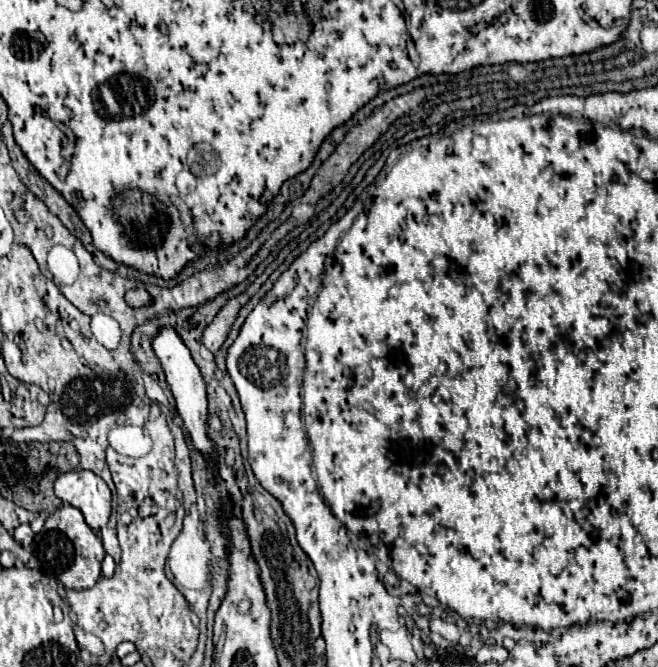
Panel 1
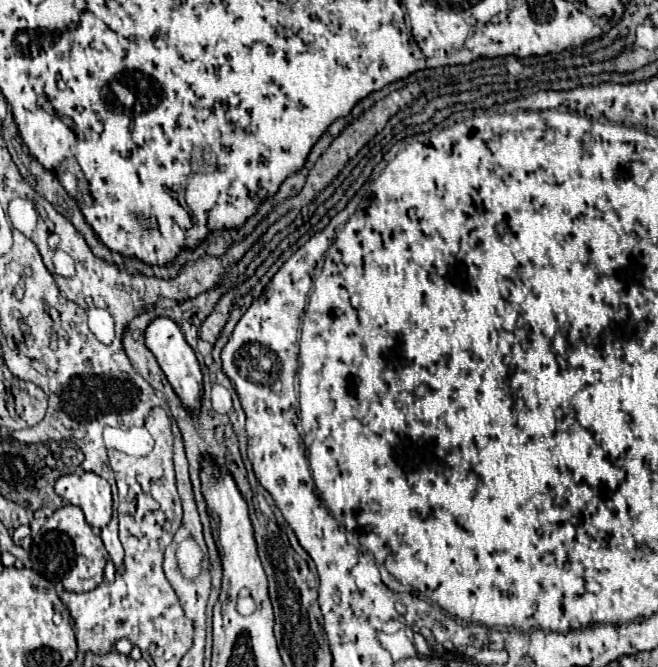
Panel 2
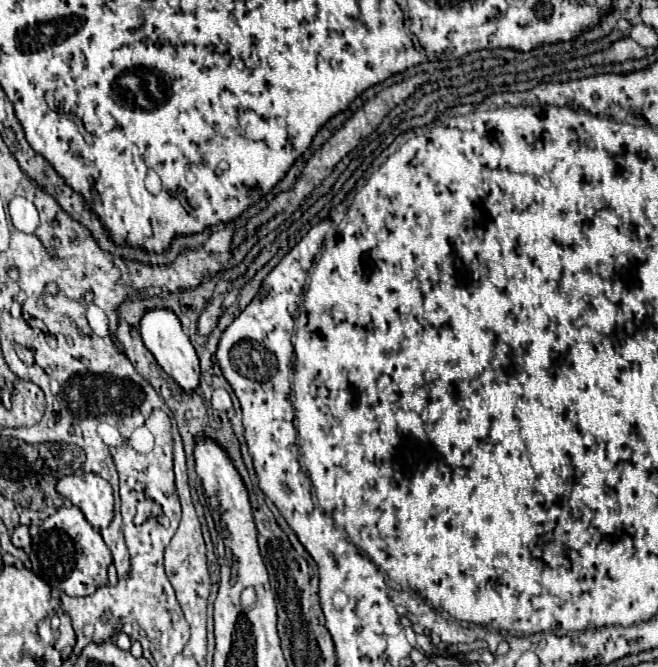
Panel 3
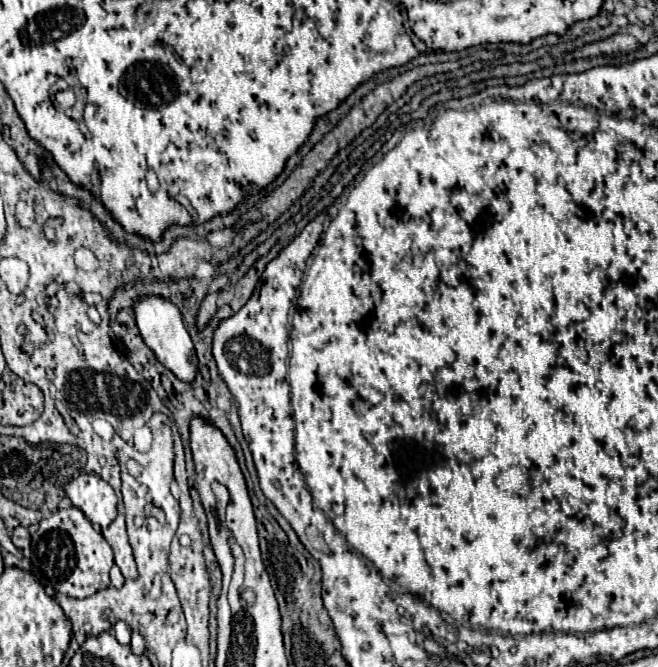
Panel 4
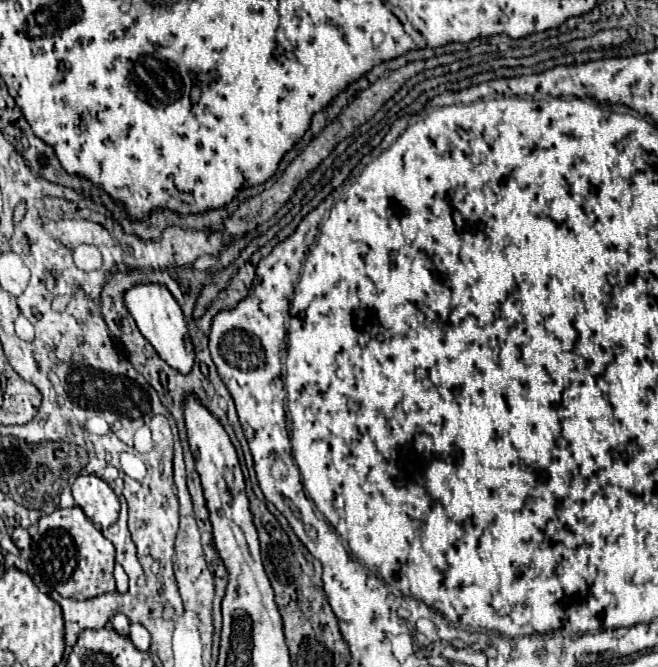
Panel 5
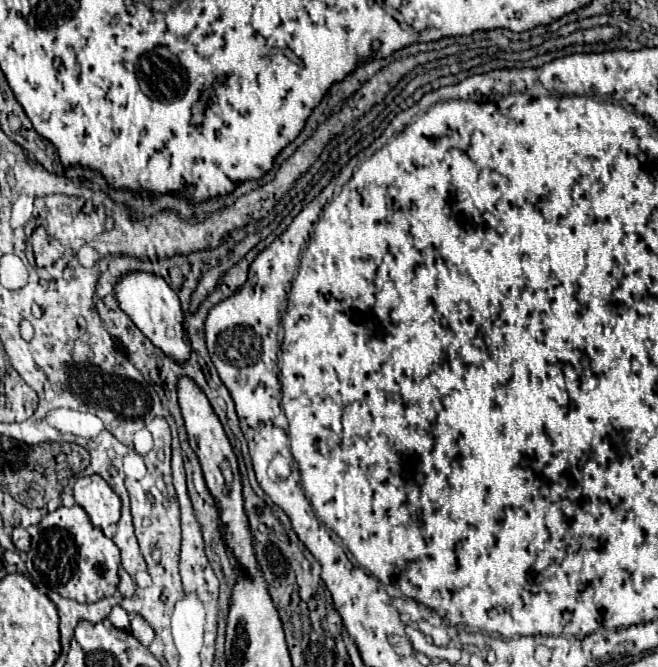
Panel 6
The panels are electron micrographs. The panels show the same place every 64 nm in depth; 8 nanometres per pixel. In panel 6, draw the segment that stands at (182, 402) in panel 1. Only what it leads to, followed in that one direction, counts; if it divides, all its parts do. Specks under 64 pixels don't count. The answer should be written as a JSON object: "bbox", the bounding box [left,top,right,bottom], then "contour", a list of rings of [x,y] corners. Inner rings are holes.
{"bbox":[114,272,190,362],"contour":[[[128,272],[116,282],[114,292],[120,308],[142,330],[142,334],[152,340],[152,344],[156,344],[164,354],[172,356],[176,362],[188,360],[190,340],[184,330],[180,300],[178,300],[178,294],[164,282],[162,276],[150,274],[150,272]]]}

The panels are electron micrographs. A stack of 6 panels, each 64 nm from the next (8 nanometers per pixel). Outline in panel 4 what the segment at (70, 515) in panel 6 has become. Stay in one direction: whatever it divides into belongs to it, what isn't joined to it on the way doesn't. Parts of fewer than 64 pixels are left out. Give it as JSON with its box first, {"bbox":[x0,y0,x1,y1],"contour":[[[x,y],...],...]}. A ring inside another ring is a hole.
{"bbox":[32,506,114,598],"contour":[[[70,506],[56,510],[38,524],[40,540],[32,552],[32,576],[46,588],[72,598],[88,598],[110,586],[110,568],[114,564],[112,548],[100,532],[96,532],[82,510]]]}

